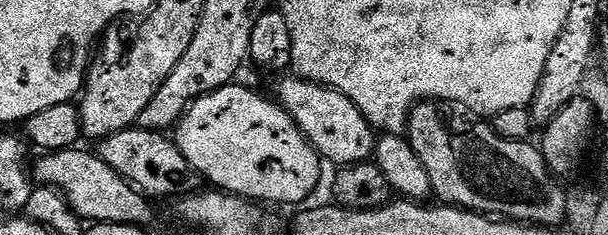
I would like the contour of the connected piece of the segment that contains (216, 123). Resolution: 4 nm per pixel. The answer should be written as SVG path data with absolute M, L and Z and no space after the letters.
M241 83L223 85L218 91L199 97L184 112L184 117L174 129L176 146L186 155L186 159L209 186L233 197L265 203L273 201L276 205L296 205L304 201L316 189L320 181L322 158L315 147L307 141L294 123L294 119L280 104Z

